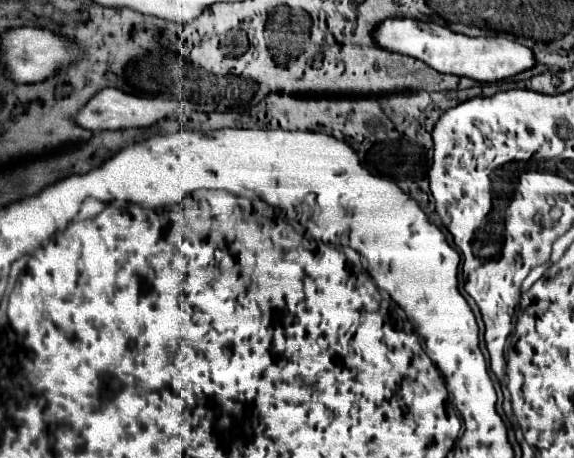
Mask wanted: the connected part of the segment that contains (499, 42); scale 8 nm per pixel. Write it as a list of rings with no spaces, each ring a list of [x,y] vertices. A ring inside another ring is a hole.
[[[389,17],[383,23],[375,25],[371,35],[379,47],[391,53],[419,59],[439,73],[471,77],[487,83],[501,81],[535,65],[531,51],[521,43],[509,41],[505,37],[467,37],[461,33],[451,33],[447,27],[441,27],[437,23],[411,17]]]

